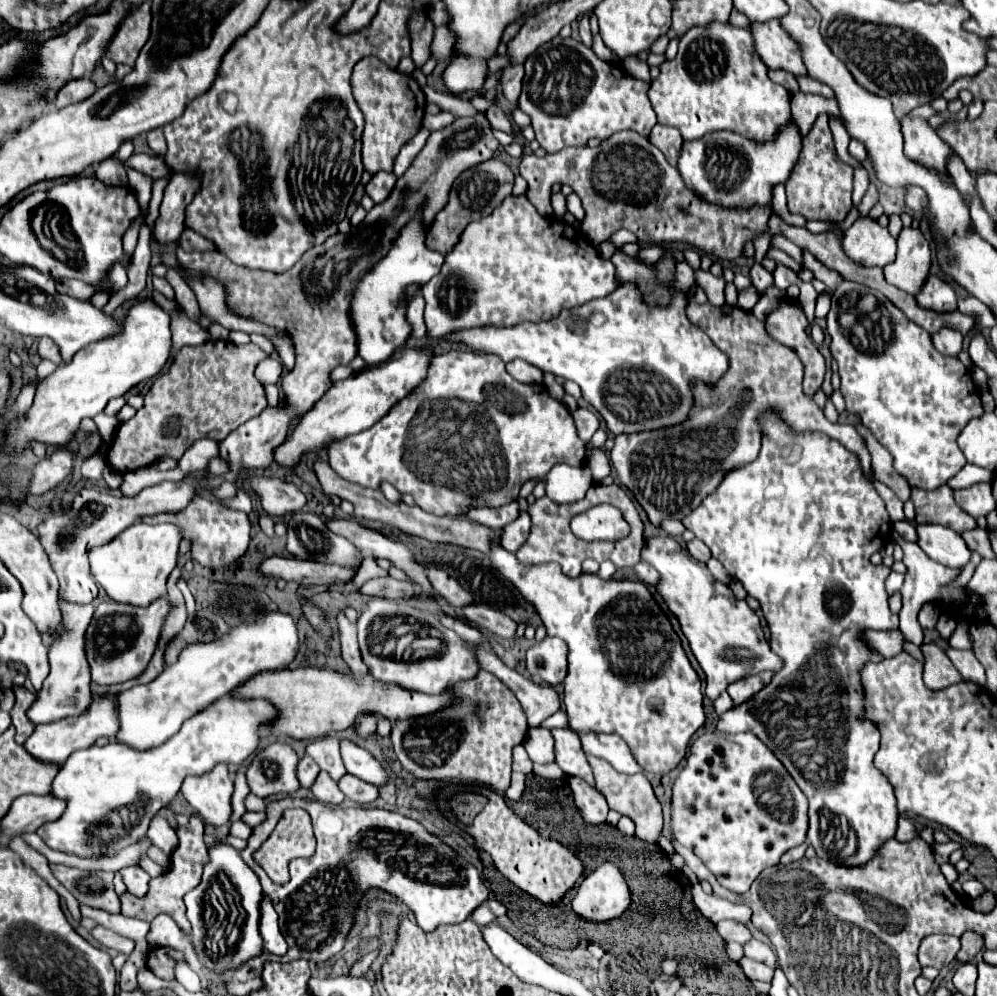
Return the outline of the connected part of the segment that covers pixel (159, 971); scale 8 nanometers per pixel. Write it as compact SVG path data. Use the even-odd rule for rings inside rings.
M158 946L158 948L152 948L148 952L146 966L148 966L148 970L152 970L162 980L176 980L174 968L180 960L184 960L182 952L170 948L170 946Z

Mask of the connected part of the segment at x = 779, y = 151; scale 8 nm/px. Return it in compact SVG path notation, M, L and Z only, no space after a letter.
M794 120L780 126L778 134L766 142L754 142L734 132L710 132L698 140L682 144L678 170L684 184L700 194L702 200L726 208L748 210L752 206L770 206L772 190L790 178L802 150L802 134Z

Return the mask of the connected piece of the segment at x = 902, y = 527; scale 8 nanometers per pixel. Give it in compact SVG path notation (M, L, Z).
M908 520L896 522L893 524L893 528L900 534L900 536L908 541L917 542L918 535L916 527L912 522Z

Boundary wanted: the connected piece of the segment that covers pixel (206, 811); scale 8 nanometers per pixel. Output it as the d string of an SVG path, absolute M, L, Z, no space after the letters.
M216 764L210 772L202 776L188 776L182 784L182 794L190 802L192 808L204 818L208 824L226 824L230 818L230 796L232 796L232 780L226 764Z

